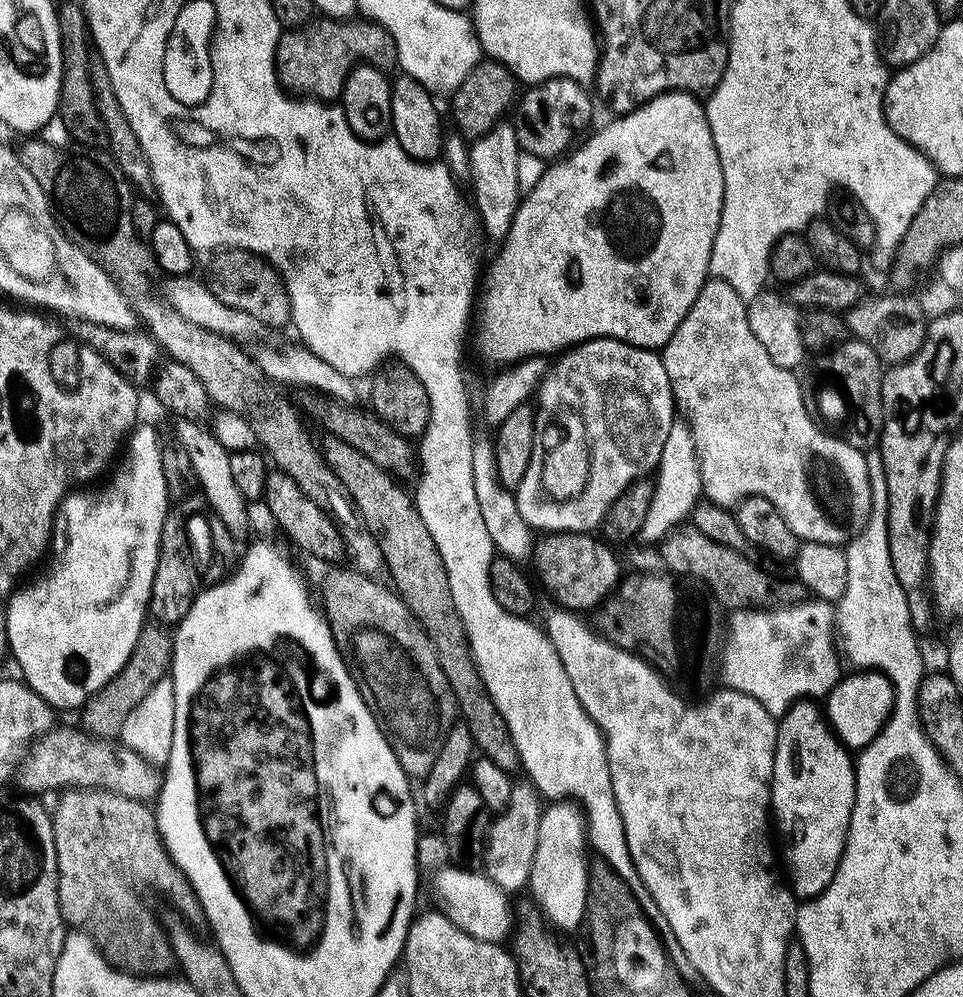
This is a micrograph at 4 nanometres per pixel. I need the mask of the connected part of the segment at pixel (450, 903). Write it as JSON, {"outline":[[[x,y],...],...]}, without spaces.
{"outline":[[[444,866],[435,873],[432,888],[436,891],[439,911],[444,913],[458,930],[491,944],[509,939],[514,928],[514,908],[508,905],[509,893],[503,892],[483,871],[463,866]]]}

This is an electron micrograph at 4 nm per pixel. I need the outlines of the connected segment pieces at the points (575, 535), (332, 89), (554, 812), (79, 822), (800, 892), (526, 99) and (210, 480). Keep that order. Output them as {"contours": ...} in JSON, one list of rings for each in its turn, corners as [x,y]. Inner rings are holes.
{"contours":[[[[554,532],[535,541],[530,564],[536,567],[539,587],[557,600],[561,609],[577,614],[591,613],[616,589],[622,579],[620,560],[603,539],[586,532]]],[[[313,18],[300,28],[281,31],[276,47],[276,76],[285,90],[297,97],[336,102],[344,92],[346,78],[358,62],[388,74],[399,60],[394,38],[390,38],[387,30],[374,20]]],[[[575,802],[549,803],[540,817],[538,850],[534,850],[526,888],[532,891],[535,907],[544,913],[545,921],[561,933],[574,931],[586,920],[590,860],[584,857],[584,848],[586,852],[586,817],[580,805]]],[[[67,787],[59,793],[60,801],[56,804],[56,812],[51,813],[52,829],[54,830],[54,850],[56,851],[56,865],[58,866],[58,896],[60,898],[60,909],[64,915],[65,925],[71,926],[76,930],[83,930],[88,933],[96,942],[97,948],[103,952],[108,963],[114,968],[120,969],[121,972],[130,972],[136,977],[155,978],[163,972],[168,972],[174,968],[174,957],[172,955],[172,943],[168,940],[168,934],[165,925],[160,925],[160,920],[154,913],[148,909],[146,901],[140,897],[140,892],[136,889],[136,884],[149,884],[152,888],[157,888],[160,892],[165,892],[168,895],[168,900],[181,912],[183,919],[188,922],[192,920],[200,920],[202,913],[200,903],[196,897],[196,892],[192,889],[192,884],[185,878],[184,872],[170,858],[170,854],[164,849],[164,840],[160,837],[160,831],[156,825],[156,813],[143,800],[135,800],[134,798],[126,798],[118,796],[114,792],[107,792],[105,788],[70,788]]],[[[801,698],[795,704],[790,705],[784,715],[779,717],[776,726],[776,749],[774,750],[774,770],[772,771],[772,806],[771,815],[774,817],[774,828],[780,831],[780,840],[784,843],[784,856],[782,852],[782,864],[788,867],[788,876],[786,872],[786,880],[790,885],[793,897],[799,898],[801,901],[813,900],[816,896],[821,896],[826,890],[826,886],[830,886],[830,882],[834,878],[834,874],[838,870],[838,862],[844,853],[846,846],[846,838],[848,837],[848,823],[852,817],[854,810],[854,798],[856,797],[856,766],[854,756],[851,751],[841,744],[829,724],[825,719],[825,714],[819,707],[815,708],[813,701],[808,698]]],[[[564,76],[541,80],[539,84],[531,85],[527,90],[529,92],[519,97],[514,108],[516,137],[521,153],[528,155],[529,152],[530,155],[544,160],[543,162],[555,161],[573,147],[572,139],[587,126],[588,119],[592,116],[593,97],[585,85],[576,80],[568,80]]],[[[177,419],[175,423],[175,443],[179,444],[182,450],[186,450],[186,455],[190,457],[195,483],[200,483],[200,488],[212,507],[211,515],[221,519],[233,534],[240,534],[248,524],[250,504],[244,499],[237,473],[232,471],[233,457],[228,449],[222,446],[222,442],[218,442],[218,438],[213,436],[211,427],[205,426],[201,421]]]]}

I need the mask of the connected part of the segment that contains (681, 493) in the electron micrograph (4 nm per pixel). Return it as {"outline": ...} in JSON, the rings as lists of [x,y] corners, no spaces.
{"outline":[[[673,422],[670,426],[670,434],[666,434],[666,446],[662,446],[662,458],[654,472],[654,483],[650,508],[638,535],[644,542],[659,542],[669,532],[681,527],[691,517],[692,507],[702,499],[704,487],[696,461],[694,438],[687,423]]]}

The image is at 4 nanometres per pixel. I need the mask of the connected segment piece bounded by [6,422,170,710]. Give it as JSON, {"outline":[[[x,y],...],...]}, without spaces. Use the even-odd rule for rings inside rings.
{"outline":[[[137,423],[126,441],[124,461],[122,456],[115,465],[116,473],[115,468],[111,473],[112,481],[101,488],[73,490],[56,509],[48,573],[33,584],[17,587],[7,597],[6,626],[11,659],[16,659],[23,683],[33,688],[53,709],[79,709],[99,688],[106,686],[106,682],[113,680],[122,666],[126,666],[126,658],[136,649],[140,631],[146,626],[160,535],[170,511],[170,493],[162,474],[161,447],[159,434],[148,424]]]}

